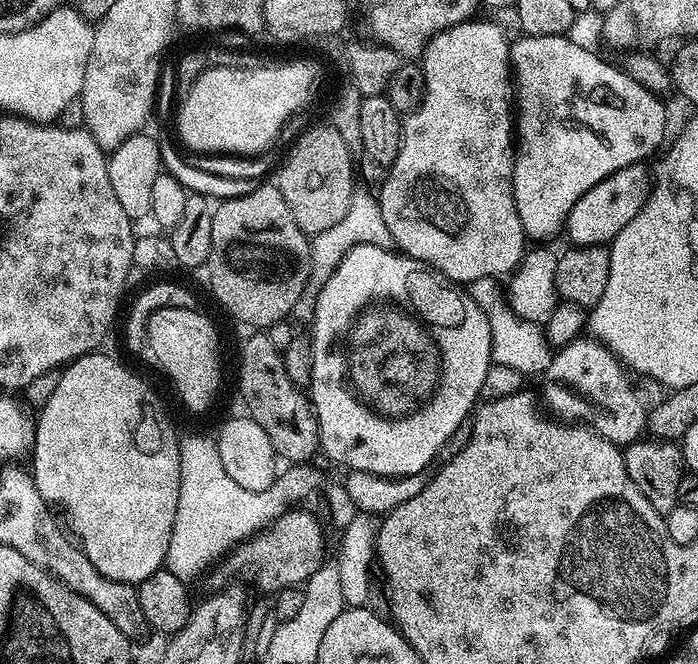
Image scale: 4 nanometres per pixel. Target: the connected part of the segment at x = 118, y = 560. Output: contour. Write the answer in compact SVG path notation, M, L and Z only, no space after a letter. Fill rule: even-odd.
M100 350L89 352L88 355L71 361L61 371L58 387L55 388L54 394L50 394L44 407L39 409L38 419L35 421L36 435L30 448L30 457L32 456L30 471L42 498L53 505L61 504L68 511L68 520L76 531L75 539L79 547L84 549L86 558L94 562L98 574L106 574L106 578L114 578L114 582L126 582L138 586L143 580L150 578L150 574L165 567L168 559L170 534L174 526L174 514L178 510L178 494L180 493L180 441L178 432L172 429L172 424L168 421L163 406L160 405L159 398L151 396L147 386L126 365L119 364L114 357L103 356L102 353L103 351Z

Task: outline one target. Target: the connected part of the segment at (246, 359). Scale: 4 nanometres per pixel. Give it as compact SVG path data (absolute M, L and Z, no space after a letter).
M267 334L250 337L240 344L240 379L238 386L248 393L248 402L254 415L254 422L262 426L281 461L293 465L311 461L311 456L320 448L320 431L316 413L312 411L312 401L305 389L286 374L286 366L281 349L270 342Z

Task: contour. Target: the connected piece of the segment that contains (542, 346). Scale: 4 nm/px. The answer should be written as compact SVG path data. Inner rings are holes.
M491 276L478 278L471 281L470 295L475 304L486 314L486 322L492 331L492 362L510 367L515 372L520 372L524 378L547 373L554 355L550 347L544 328L536 325L529 318L522 318L514 314L512 305L506 295L505 289L500 288Z

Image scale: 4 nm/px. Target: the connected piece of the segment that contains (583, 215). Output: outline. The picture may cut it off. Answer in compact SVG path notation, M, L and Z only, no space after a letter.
M637 163L614 170L578 198L569 211L566 223L566 235L572 239L569 241L573 245L607 245L619 234L622 226L626 226L626 222L630 222L630 218L634 218L634 214L642 210L654 183L653 173L648 173L644 167L643 163Z

